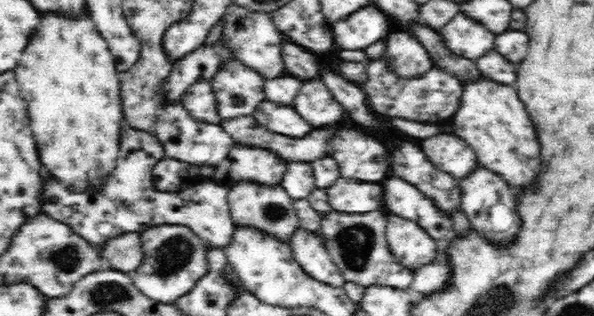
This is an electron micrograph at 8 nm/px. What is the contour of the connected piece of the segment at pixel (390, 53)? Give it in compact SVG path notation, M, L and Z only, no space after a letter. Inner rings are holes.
M391 33L383 57L389 71L393 71L401 79L421 77L433 67L429 52L407 33Z

